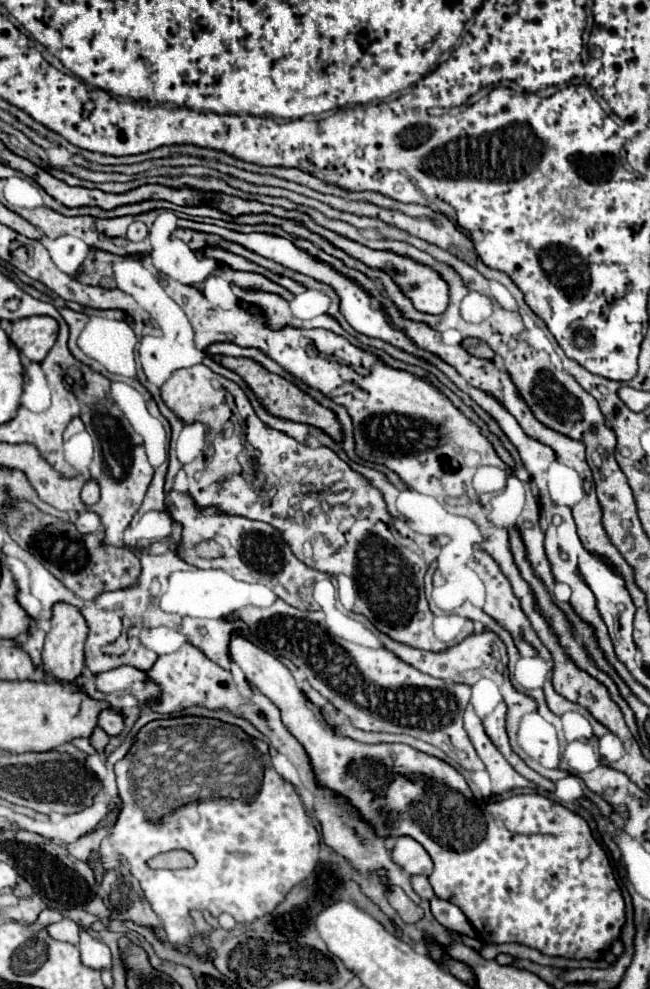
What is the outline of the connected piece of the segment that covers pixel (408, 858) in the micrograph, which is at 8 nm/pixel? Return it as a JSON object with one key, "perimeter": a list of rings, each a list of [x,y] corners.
{"perimeter":[[[398,836],[396,844],[392,848],[392,860],[404,868],[406,874],[424,874],[430,876],[434,870],[430,854],[424,850],[424,846],[410,836]]]}

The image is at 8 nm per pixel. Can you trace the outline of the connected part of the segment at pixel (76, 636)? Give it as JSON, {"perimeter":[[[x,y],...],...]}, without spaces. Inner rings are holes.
{"perimeter":[[[56,602],[52,606],[52,630],[46,636],[46,644],[44,644],[44,652],[42,652],[44,670],[50,676],[54,676],[58,682],[62,682],[64,686],[80,688],[72,680],[84,670],[84,644],[86,644],[86,638],[88,638],[88,624],[86,624],[82,612],[72,604]]]}

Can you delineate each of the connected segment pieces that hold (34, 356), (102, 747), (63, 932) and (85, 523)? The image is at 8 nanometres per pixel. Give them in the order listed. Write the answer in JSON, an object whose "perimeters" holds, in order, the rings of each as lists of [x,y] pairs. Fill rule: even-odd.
{"perimeters":[[[[28,316],[14,322],[10,340],[32,362],[42,362],[58,336],[58,322],[52,316]]],[[[96,728],[94,734],[92,734],[92,738],[90,738],[92,746],[98,750],[98,754],[102,756],[102,760],[106,760],[106,746],[108,746],[108,740],[110,740],[110,736],[108,736],[102,728]]],[[[64,918],[64,920],[60,920],[58,924],[48,926],[48,934],[50,934],[54,940],[78,944],[78,926],[76,926],[76,922],[72,922],[70,918]]],[[[84,512],[74,524],[82,534],[94,534],[100,528],[100,516],[96,516],[96,512]]]]}

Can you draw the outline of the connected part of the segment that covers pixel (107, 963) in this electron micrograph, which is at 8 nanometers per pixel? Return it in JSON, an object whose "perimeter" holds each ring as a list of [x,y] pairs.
{"perimeter":[[[80,926],[80,944],[78,944],[80,952],[82,952],[82,962],[90,968],[102,970],[102,968],[110,968],[112,966],[112,954],[108,950],[108,946],[104,942],[92,940],[92,936]]]}

